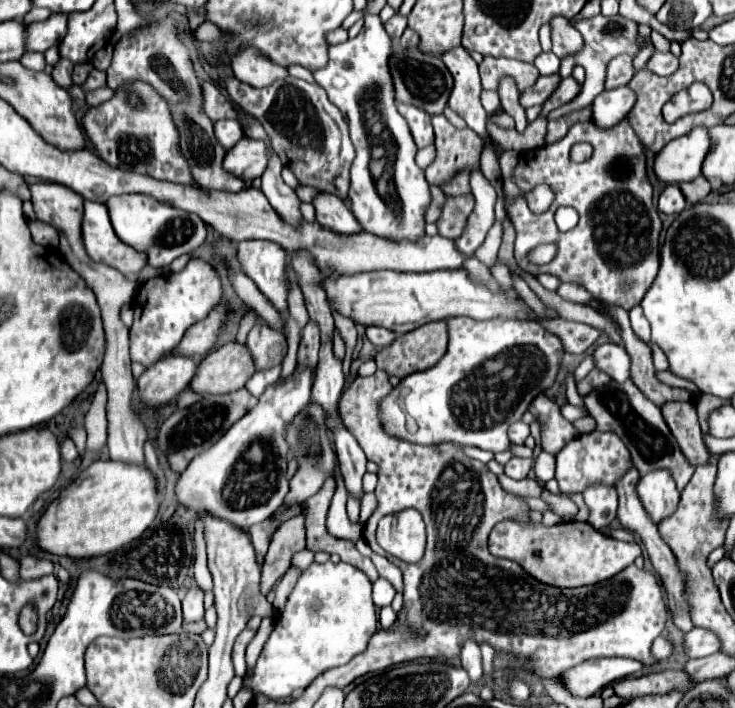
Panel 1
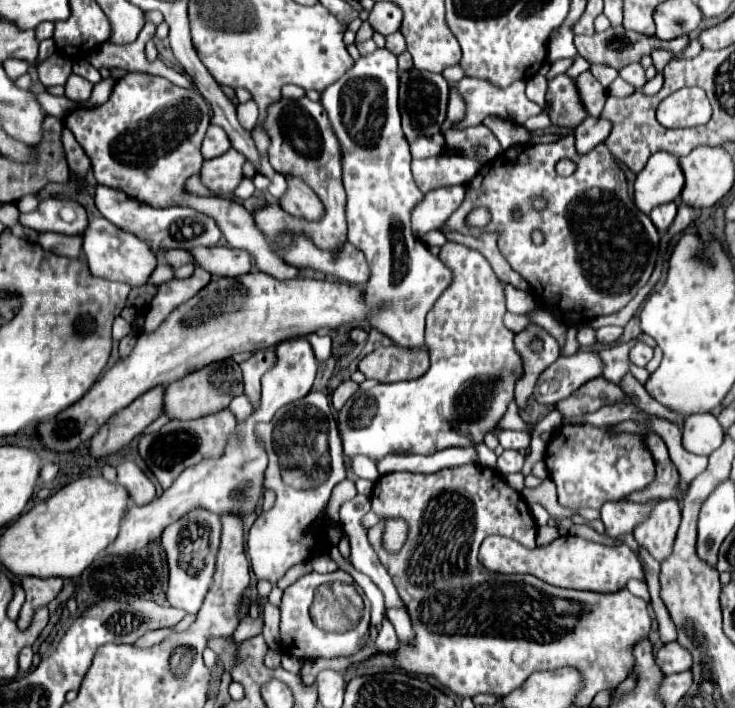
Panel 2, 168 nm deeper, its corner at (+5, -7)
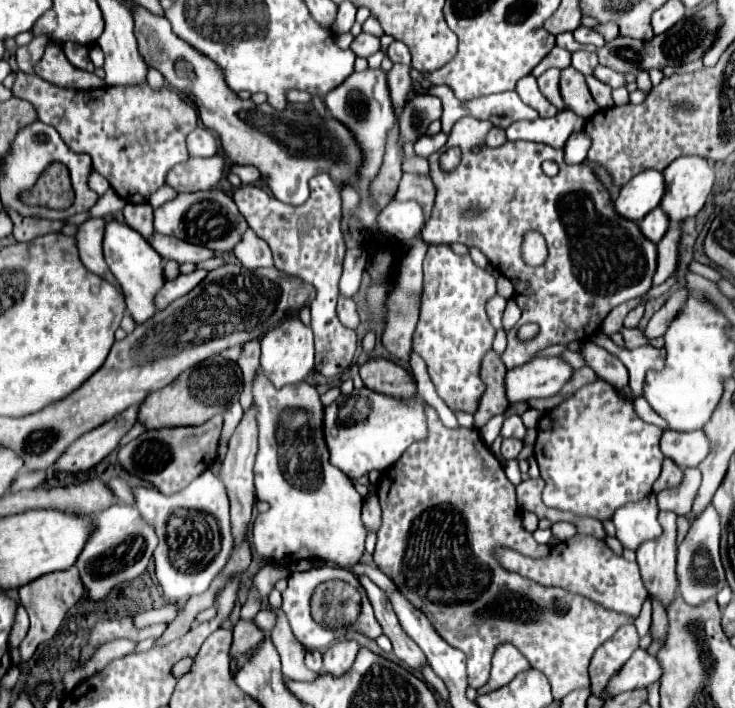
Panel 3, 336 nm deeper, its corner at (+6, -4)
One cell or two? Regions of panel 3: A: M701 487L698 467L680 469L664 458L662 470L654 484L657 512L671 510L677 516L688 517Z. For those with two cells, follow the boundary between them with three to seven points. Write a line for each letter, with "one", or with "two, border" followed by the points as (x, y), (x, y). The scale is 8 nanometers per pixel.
A: two, border (684, 470), (682, 479), (676, 487), (655, 492)

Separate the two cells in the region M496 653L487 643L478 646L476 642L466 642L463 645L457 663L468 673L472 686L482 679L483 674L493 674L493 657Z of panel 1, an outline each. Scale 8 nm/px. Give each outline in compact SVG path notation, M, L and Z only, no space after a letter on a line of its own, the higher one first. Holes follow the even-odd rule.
M466 642L463 645L458 665L468 673L471 685L474 686L482 679L482 655L480 655L480 646L476 642Z
M482 643L482 645L479 645L480 646L480 655L482 655L482 672L483 674L486 674L486 675L491 675L493 674L493 657L495 657L496 653L494 651L494 649L492 649L492 647L490 647L490 645L488 645L487 643Z

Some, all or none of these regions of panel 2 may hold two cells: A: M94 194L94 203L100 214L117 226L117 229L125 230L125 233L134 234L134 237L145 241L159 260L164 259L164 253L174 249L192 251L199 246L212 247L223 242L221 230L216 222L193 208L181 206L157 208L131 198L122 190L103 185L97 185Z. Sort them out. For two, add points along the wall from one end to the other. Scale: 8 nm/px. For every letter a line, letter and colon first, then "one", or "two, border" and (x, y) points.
A: one

